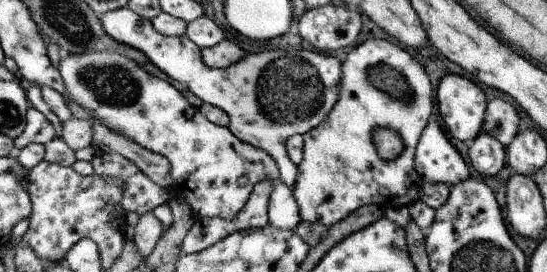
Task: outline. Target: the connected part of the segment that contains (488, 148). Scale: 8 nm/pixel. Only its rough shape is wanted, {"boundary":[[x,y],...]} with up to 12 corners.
{"boundary":[[487,132],[468,147],[471,166],[483,176],[506,164],[506,147]]}

